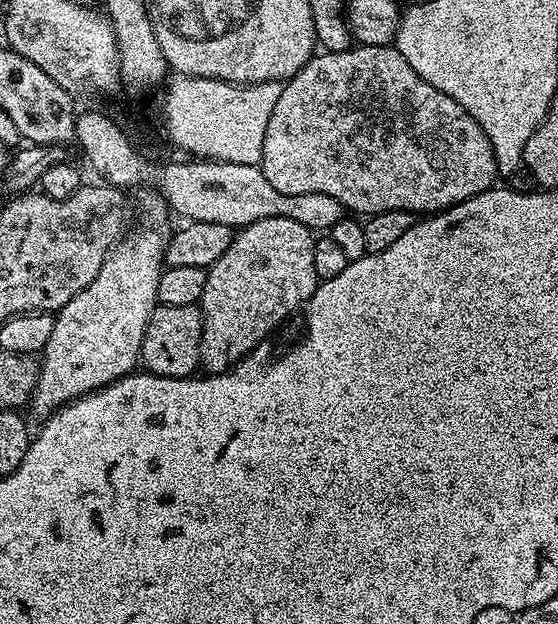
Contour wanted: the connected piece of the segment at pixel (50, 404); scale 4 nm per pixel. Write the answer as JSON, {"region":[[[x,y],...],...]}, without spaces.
{"region":[[[146,190],[142,197],[139,198],[138,204],[136,200],[136,224],[138,220],[138,229],[134,233],[123,235],[122,239],[114,245],[108,255],[104,258],[104,266],[100,266],[100,274],[96,274],[96,278],[92,278],[92,282],[84,290],[80,290],[80,294],[76,294],[76,298],[72,298],[72,302],[68,302],[68,306],[61,308],[54,316],[54,325],[52,326],[52,338],[48,338],[46,347],[40,353],[40,363],[38,366],[38,381],[34,387],[34,395],[32,397],[32,408],[41,414],[49,414],[58,411],[59,408],[69,404],[71,400],[79,400],[82,396],[88,395],[90,392],[96,392],[99,388],[106,388],[112,382],[116,382],[120,378],[131,375],[139,367],[140,357],[142,354],[142,343],[144,342],[144,334],[146,327],[150,321],[150,315],[158,307],[158,295],[156,294],[156,286],[160,282],[160,274],[164,267],[164,259],[166,257],[166,247],[172,235],[172,227],[170,228],[170,217],[172,211],[166,203],[164,196],[155,190]]]}

